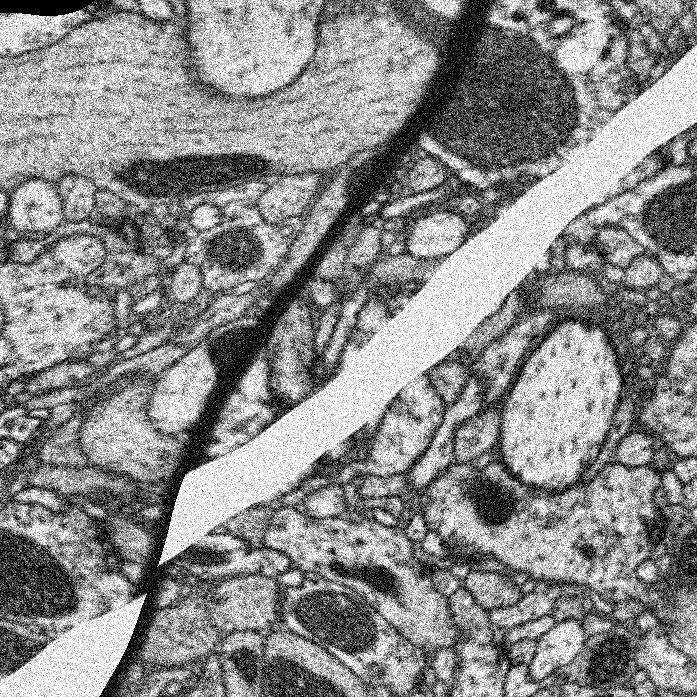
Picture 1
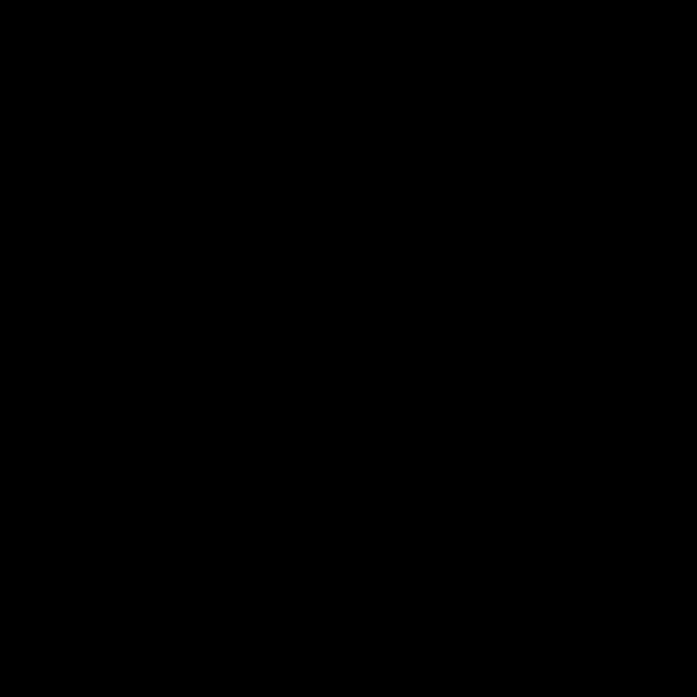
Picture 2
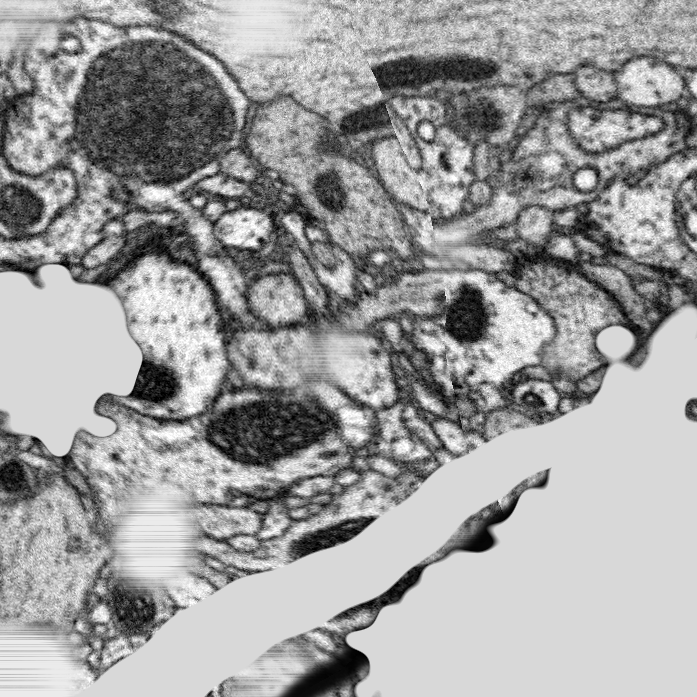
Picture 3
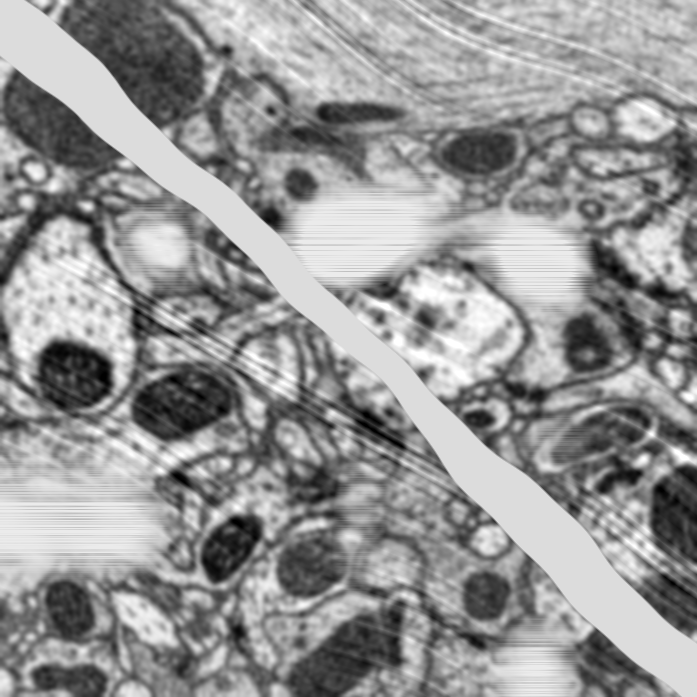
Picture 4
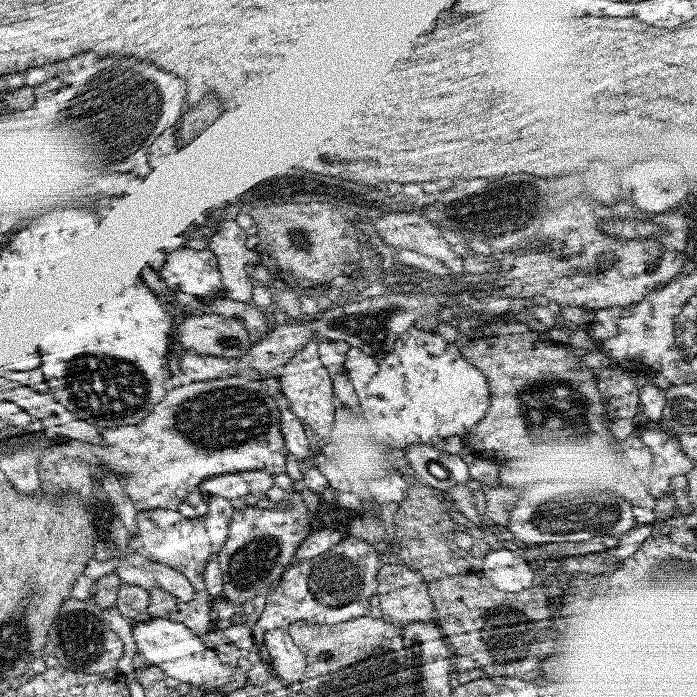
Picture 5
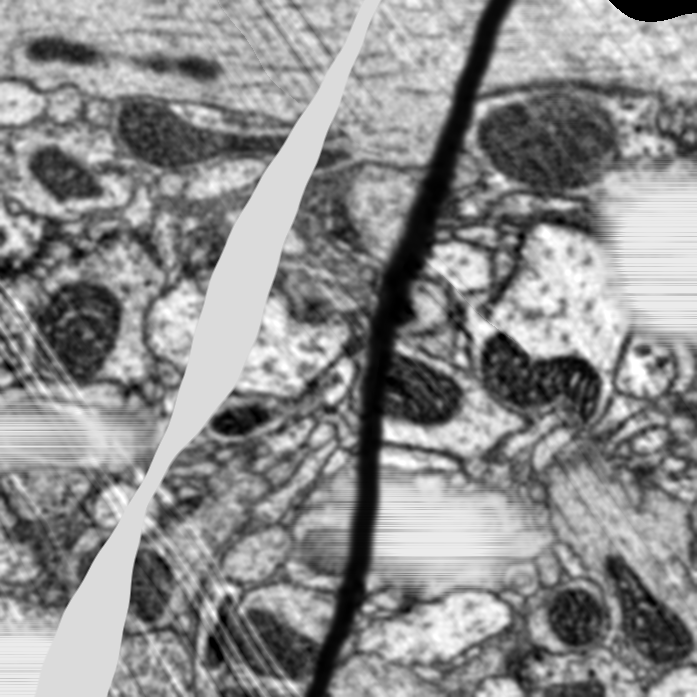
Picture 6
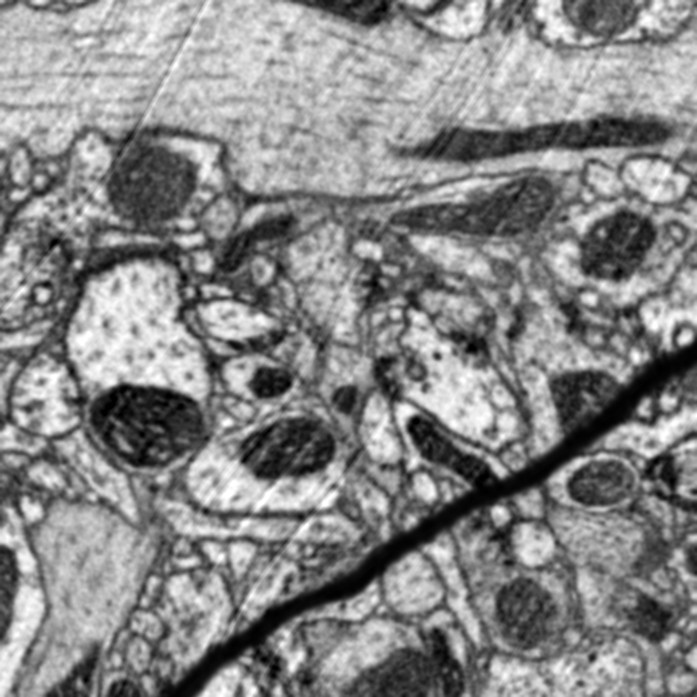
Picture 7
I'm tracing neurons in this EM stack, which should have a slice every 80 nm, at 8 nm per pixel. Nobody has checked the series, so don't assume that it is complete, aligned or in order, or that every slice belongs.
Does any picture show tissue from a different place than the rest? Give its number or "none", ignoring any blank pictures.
none

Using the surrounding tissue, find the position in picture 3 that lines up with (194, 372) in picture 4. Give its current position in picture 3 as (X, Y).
(289, 394)

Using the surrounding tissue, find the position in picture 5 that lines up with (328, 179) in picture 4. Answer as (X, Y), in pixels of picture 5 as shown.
(329, 229)

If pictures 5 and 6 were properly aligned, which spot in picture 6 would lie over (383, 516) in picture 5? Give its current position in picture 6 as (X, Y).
(290, 484)

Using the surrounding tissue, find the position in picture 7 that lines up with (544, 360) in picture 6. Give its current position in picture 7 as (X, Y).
(157, 394)

